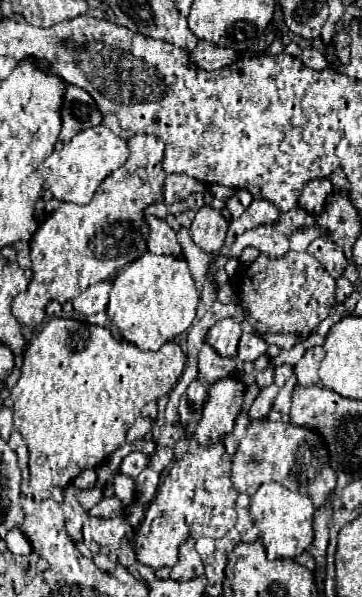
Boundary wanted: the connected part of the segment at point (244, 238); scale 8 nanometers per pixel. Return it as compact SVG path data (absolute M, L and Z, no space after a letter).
M260 225L254 229L248 229L236 237L236 241L230 247L230 253L238 257L244 247L254 247L262 255L268 257L282 257L288 251L288 241L282 233L278 233L270 225Z

